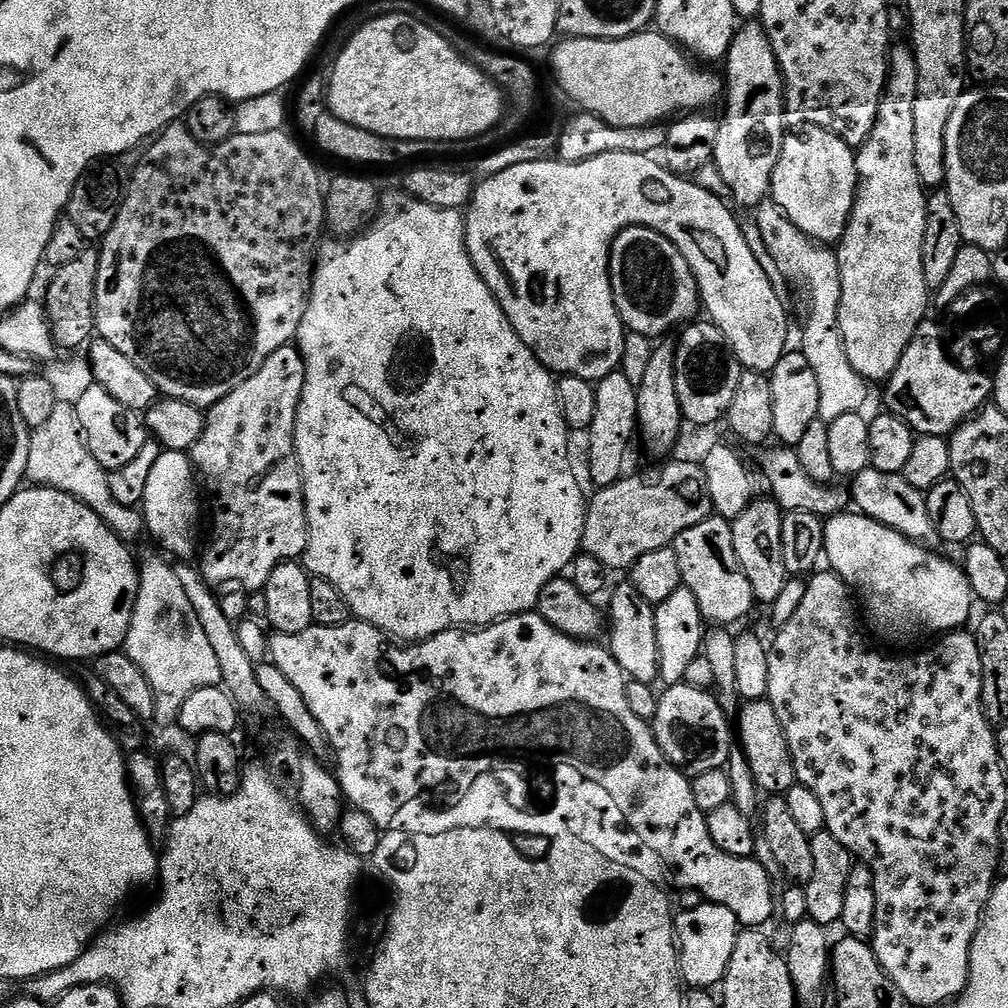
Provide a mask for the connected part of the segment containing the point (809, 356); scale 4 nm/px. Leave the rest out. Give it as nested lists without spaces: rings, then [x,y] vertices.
[[[769,198],[754,209],[756,232],[760,235],[759,247],[768,251],[767,259],[776,263],[776,268],[788,280],[804,287],[808,295],[808,317],[804,320],[804,345],[802,351],[806,362],[818,378],[818,417],[832,424],[834,418],[861,411],[868,400],[869,381],[862,378],[850,366],[838,326],[838,310],[842,302],[842,274],[835,251],[829,245],[812,240]]]

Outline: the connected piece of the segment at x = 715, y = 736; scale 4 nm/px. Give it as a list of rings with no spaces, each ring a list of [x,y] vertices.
[[[678,683],[663,689],[658,714],[650,722],[662,754],[689,777],[724,768],[734,747],[734,728],[711,691]]]

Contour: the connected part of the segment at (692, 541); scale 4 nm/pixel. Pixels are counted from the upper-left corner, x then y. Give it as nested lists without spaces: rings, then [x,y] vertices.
[[[715,514],[710,515],[698,522],[698,526],[682,530],[674,547],[678,554],[678,567],[682,570],[682,585],[690,590],[690,594],[694,594],[701,617],[709,625],[733,626],[751,610],[754,597],[750,578],[746,578],[742,562],[738,562],[729,521]]]

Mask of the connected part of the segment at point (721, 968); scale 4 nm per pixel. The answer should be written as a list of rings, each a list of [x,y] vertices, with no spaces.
[[[704,904],[694,910],[680,912],[674,920],[674,939],[680,958],[680,979],[689,989],[712,990],[723,981],[726,966],[730,966],[730,954],[734,954],[734,942],[742,931],[742,925],[726,910],[726,906]]]

